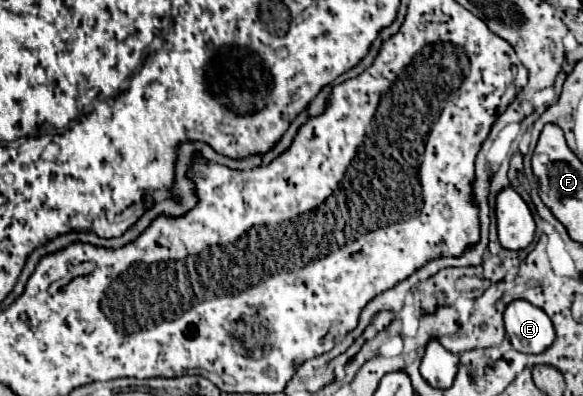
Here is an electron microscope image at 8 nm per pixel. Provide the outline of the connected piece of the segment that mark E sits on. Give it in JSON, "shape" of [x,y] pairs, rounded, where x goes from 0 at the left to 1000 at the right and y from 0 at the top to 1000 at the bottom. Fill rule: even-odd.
{"shape":[[[880,760],[870,770],[866,831],[880,881],[894,891],[931,891],[952,861],[952,831],[931,780],[904,760]]]}

